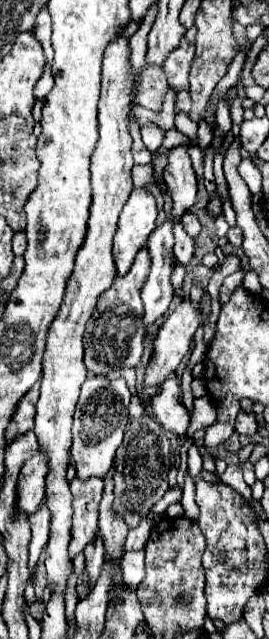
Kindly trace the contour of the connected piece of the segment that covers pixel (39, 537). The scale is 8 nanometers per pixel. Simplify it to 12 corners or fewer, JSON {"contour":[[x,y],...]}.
{"contour":[[46,505],[28,519],[32,539],[28,545],[28,569],[34,573],[48,541],[50,513]]}

